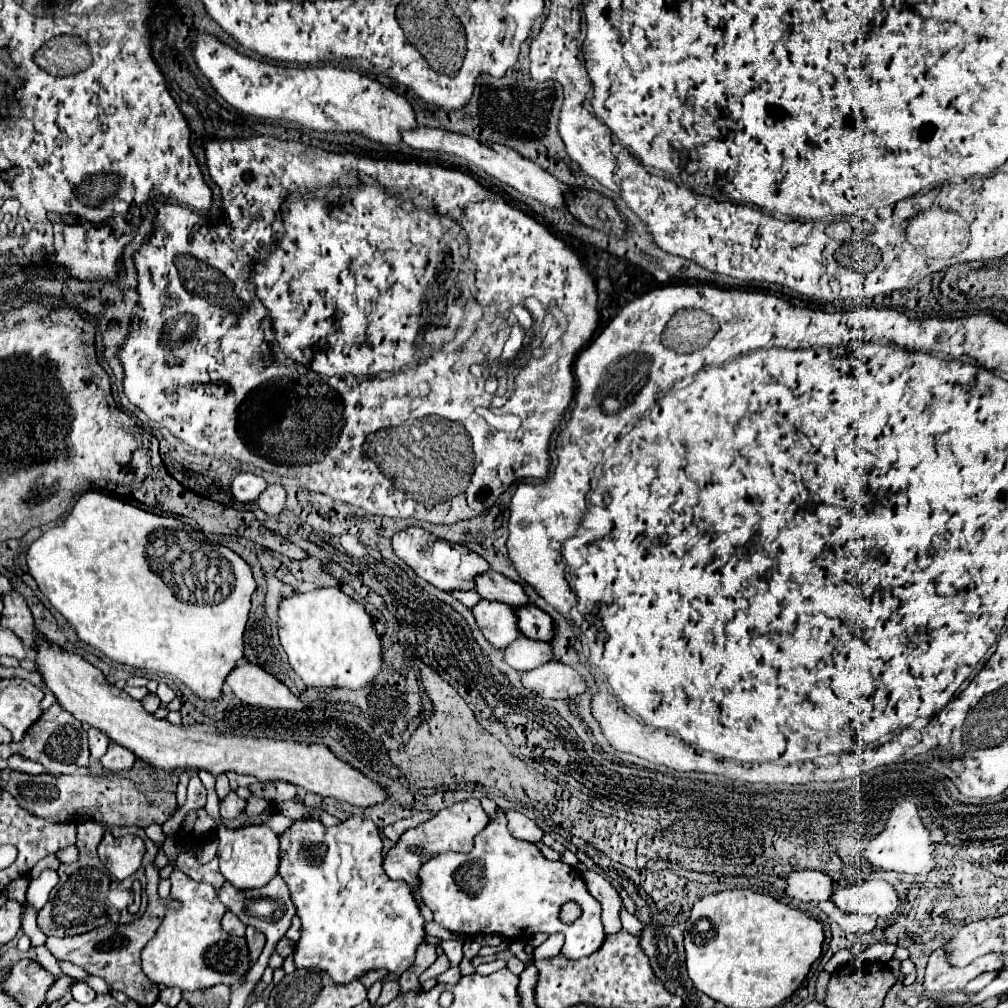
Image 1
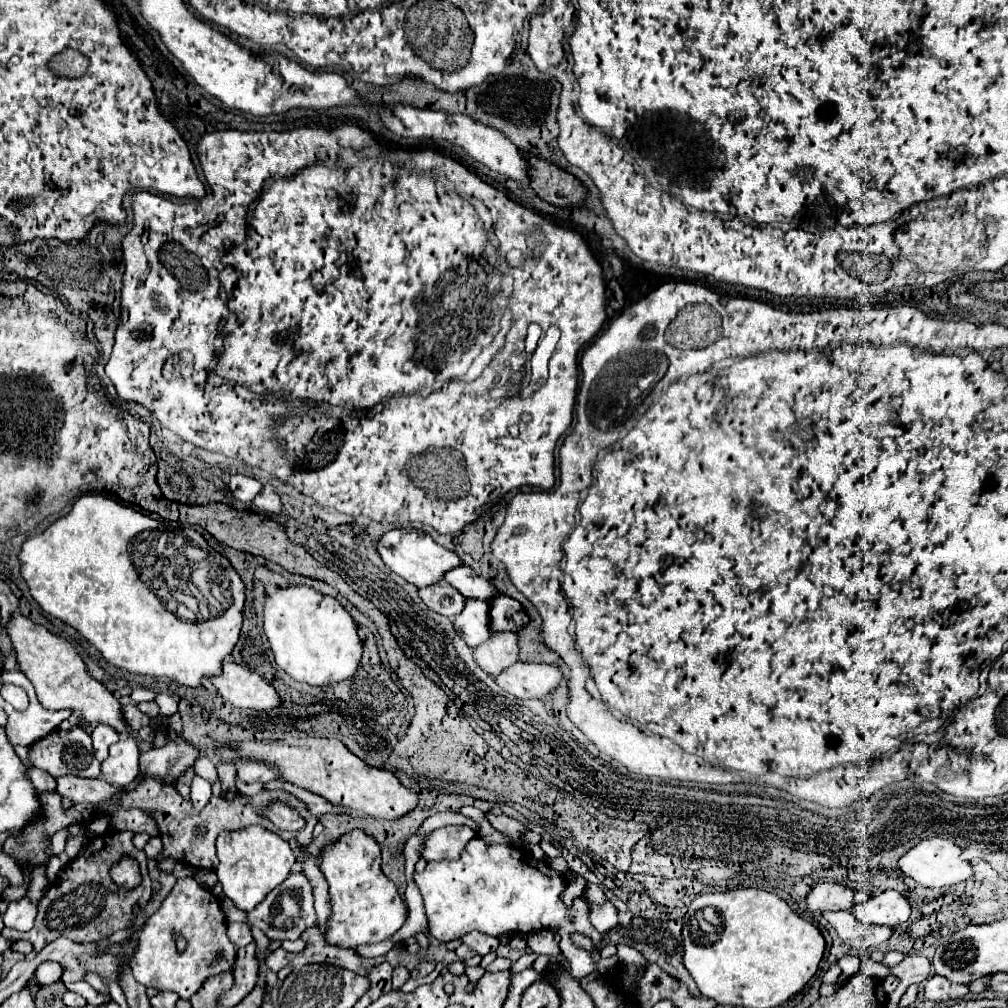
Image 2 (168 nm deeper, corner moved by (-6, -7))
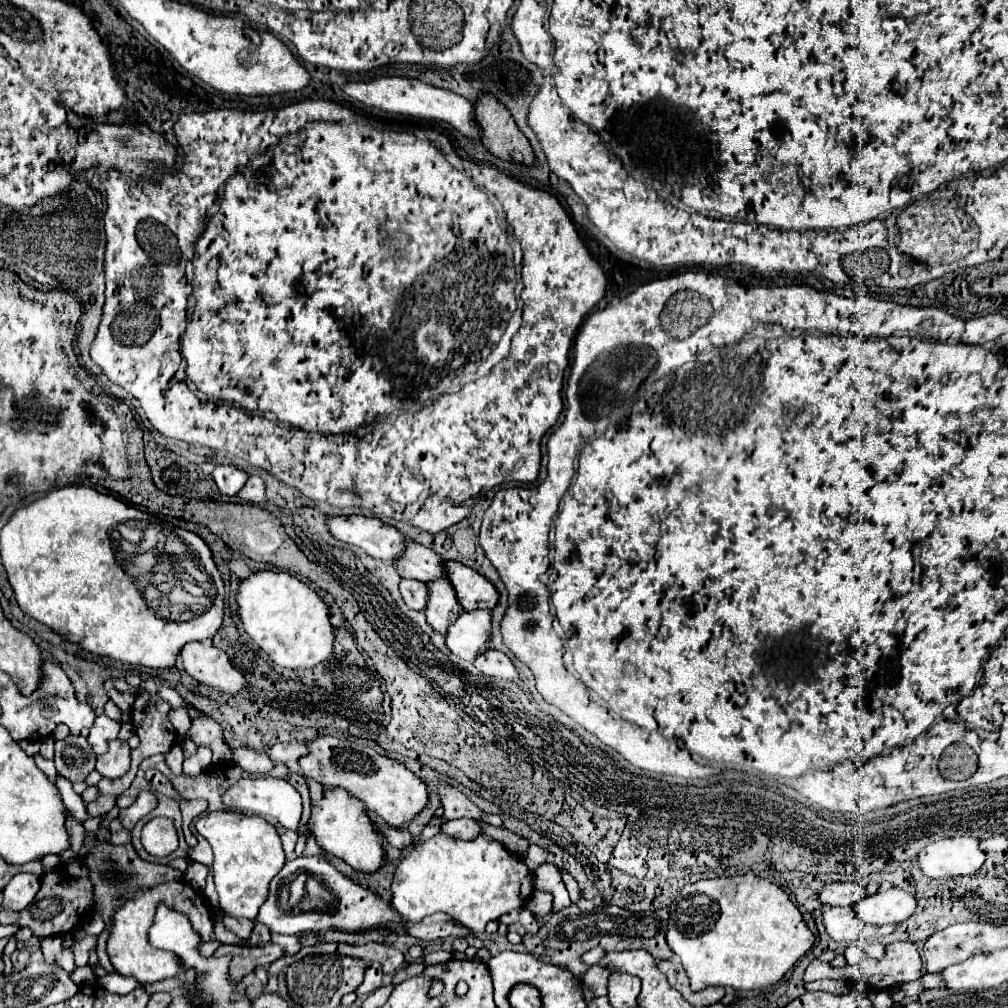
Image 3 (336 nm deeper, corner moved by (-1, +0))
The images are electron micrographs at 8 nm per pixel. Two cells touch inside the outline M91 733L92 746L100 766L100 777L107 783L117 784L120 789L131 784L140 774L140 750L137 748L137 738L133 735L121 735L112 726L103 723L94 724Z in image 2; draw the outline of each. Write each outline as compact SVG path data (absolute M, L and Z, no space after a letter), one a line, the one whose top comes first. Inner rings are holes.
M103 723L94 724L93 733L91 733L92 746L95 756L99 763L103 763L109 754L109 748L120 740L121 734L112 726Z
M123 735L112 744L108 757L100 766L101 779L119 785L121 790L131 784L140 774L140 750L137 745L137 738L133 735Z

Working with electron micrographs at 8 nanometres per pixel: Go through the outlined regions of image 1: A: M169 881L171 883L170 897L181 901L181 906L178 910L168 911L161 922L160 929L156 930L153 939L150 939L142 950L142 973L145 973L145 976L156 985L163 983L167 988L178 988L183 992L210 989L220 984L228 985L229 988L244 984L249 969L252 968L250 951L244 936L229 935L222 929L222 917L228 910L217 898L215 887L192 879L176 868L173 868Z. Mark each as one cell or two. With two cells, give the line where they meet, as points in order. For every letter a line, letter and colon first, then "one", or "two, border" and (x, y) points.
A: one

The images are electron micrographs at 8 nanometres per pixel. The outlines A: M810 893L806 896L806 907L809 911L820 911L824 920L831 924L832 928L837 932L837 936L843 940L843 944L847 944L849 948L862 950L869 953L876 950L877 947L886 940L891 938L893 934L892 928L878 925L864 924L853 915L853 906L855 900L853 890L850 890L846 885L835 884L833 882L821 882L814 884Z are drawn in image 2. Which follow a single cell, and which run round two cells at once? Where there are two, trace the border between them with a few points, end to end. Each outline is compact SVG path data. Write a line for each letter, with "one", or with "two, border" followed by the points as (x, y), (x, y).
A: two, border (851, 910), (826, 910), (822, 913)

